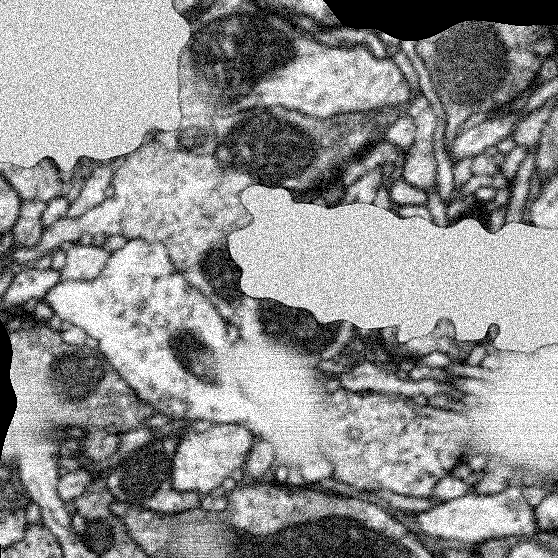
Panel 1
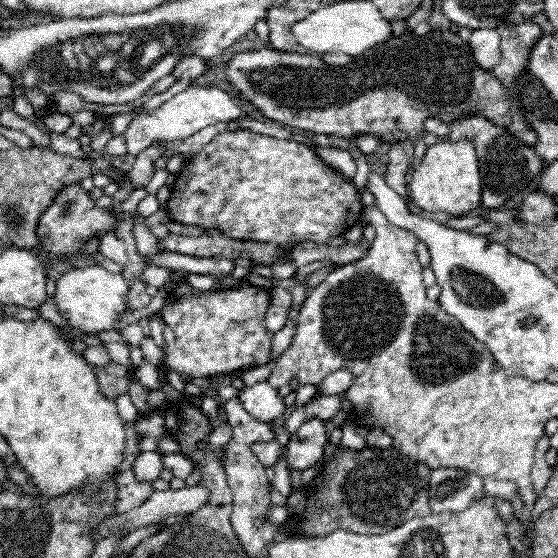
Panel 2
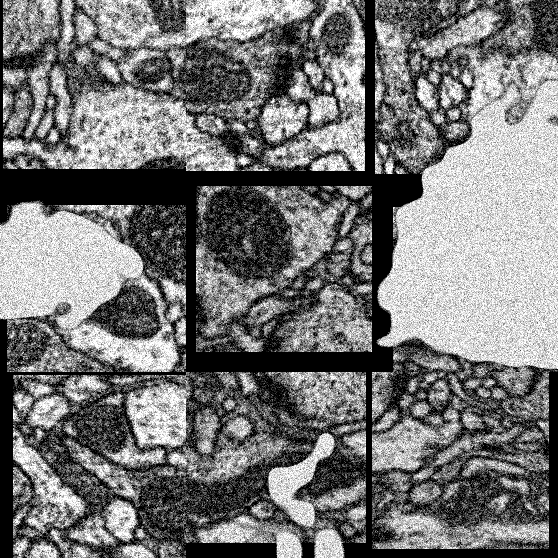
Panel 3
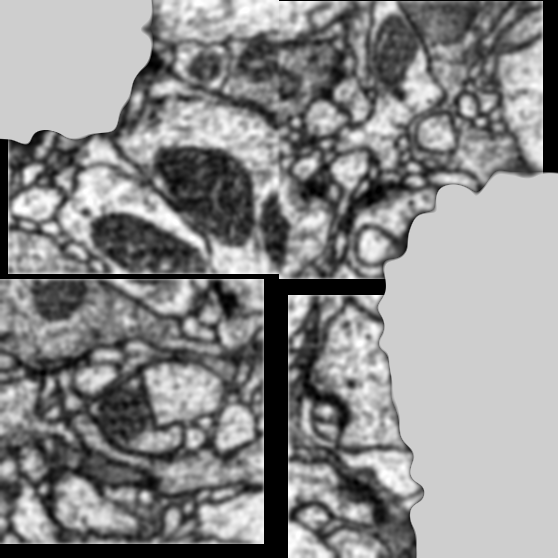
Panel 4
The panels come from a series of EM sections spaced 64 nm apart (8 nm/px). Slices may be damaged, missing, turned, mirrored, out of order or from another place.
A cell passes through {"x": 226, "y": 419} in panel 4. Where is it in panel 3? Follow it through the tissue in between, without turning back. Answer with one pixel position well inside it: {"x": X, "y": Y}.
{"x": 207, "y": 424}

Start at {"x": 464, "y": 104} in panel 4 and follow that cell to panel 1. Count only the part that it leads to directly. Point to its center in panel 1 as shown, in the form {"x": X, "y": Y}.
{"x": 484, "y": 165}

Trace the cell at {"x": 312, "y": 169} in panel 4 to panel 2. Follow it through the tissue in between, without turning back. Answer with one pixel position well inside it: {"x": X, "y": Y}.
{"x": 337, "y": 380}

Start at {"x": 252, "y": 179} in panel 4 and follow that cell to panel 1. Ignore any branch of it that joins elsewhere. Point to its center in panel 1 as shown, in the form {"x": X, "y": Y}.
{"x": 217, "y": 227}

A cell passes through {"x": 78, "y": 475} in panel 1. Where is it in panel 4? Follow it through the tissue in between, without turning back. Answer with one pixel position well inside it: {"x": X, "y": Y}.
{"x": 89, "y": 381}

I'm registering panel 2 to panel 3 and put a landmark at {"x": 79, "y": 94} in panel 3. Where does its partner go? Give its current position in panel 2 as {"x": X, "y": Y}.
{"x": 520, "y": 457}

